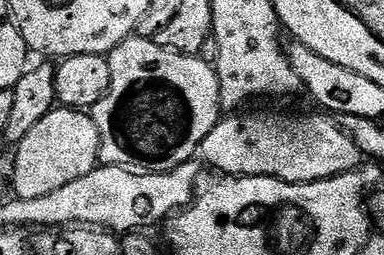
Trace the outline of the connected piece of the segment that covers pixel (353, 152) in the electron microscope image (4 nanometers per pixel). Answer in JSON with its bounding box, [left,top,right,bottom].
[200,113,365,184]

